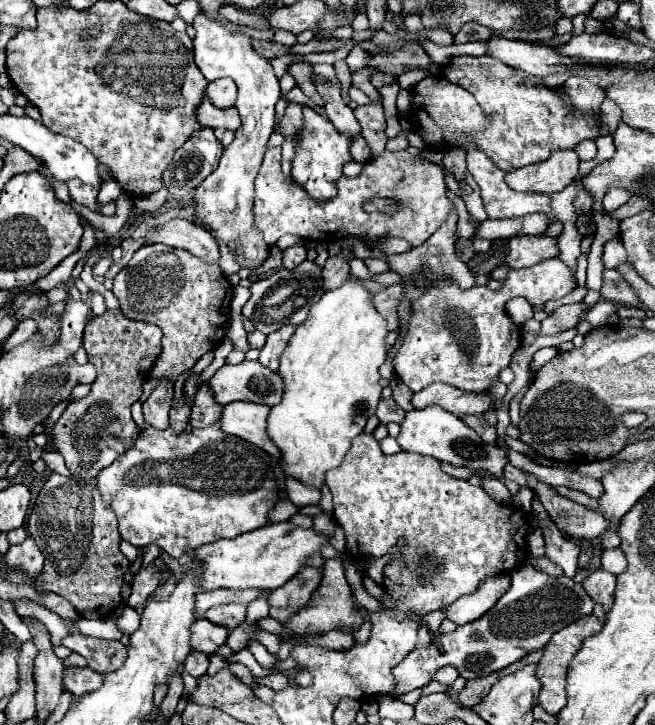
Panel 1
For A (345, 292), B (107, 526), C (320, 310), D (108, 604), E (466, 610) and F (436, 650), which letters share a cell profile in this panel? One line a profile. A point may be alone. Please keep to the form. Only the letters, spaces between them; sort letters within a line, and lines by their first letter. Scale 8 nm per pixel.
A C
B D
E
F

